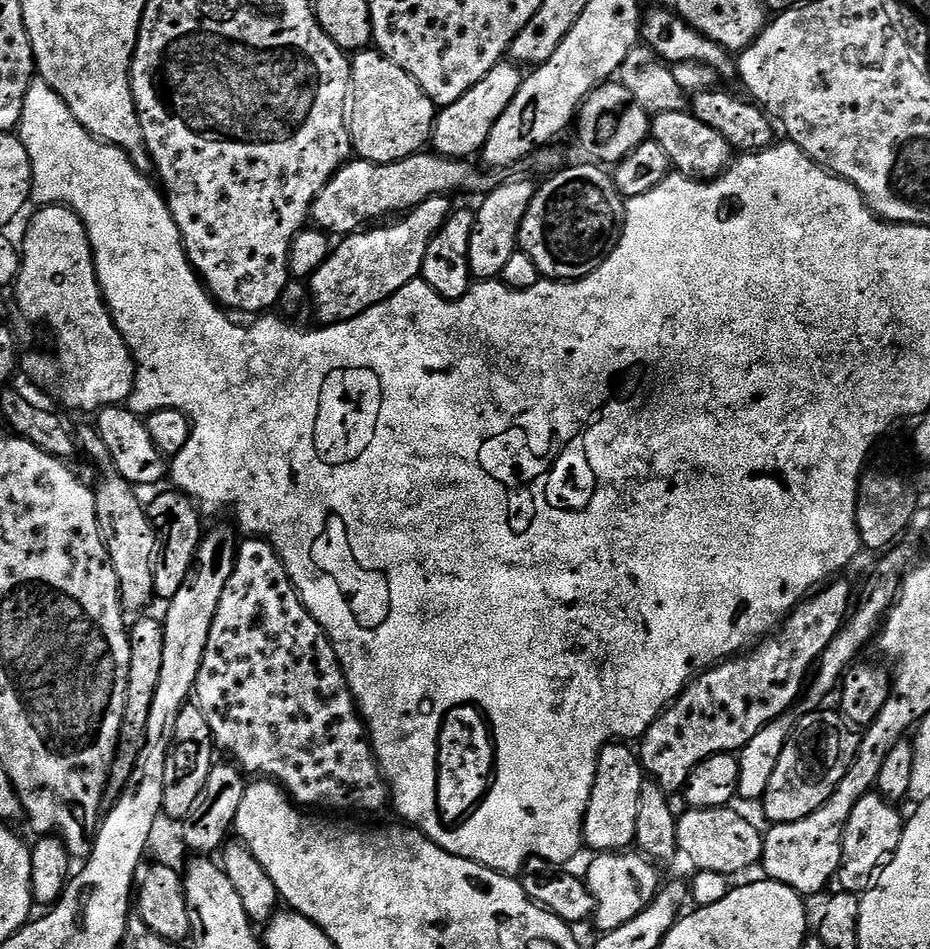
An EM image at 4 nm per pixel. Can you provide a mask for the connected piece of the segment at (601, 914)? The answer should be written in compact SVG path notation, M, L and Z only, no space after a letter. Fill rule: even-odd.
M636 850L602 852L591 858L593 860L588 864L586 883L596 903L594 924L600 927L601 933L613 932L622 926L622 922L630 922L634 914L650 906L662 887L662 879L656 873L657 865Z

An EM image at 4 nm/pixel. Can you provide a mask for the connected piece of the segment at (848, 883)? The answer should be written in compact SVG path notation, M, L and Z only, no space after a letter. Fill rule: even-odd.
M879 791L866 793L850 810L850 818L844 827L844 841L842 842L842 858L838 873L839 887L846 892L863 894L872 887L882 865L898 850L902 842L902 834L906 823L905 817L895 803L886 799Z

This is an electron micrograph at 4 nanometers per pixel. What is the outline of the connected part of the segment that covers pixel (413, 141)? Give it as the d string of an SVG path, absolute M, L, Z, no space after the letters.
M361 50L351 57L352 82L350 85L350 115L347 117L348 133L352 136L355 155L375 164L398 162L415 156L431 141L432 127L436 124L438 106L424 93L422 86L394 62L384 59L378 50Z

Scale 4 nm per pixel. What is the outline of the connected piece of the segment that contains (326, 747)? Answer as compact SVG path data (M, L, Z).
M248 538L236 549L234 574L230 574L230 582L226 582L226 590L222 590L222 602L218 602L218 614L214 614L214 626L210 626L210 638L206 642L204 661L196 679L194 700L209 722L215 747L220 750L225 748L233 756L229 757L245 773L267 774L271 779L279 782L297 805L308 810L345 808L348 812L376 812L383 804L389 803L390 789L380 772L380 763L376 761L376 753L373 752L372 742L368 739L368 729L364 727L364 721L356 710L356 702L352 699L352 691L348 689L336 652L328 641L328 635L324 633L322 625L309 614L304 603L300 601L300 595L292 585L286 566L281 562L276 549L267 540Z

